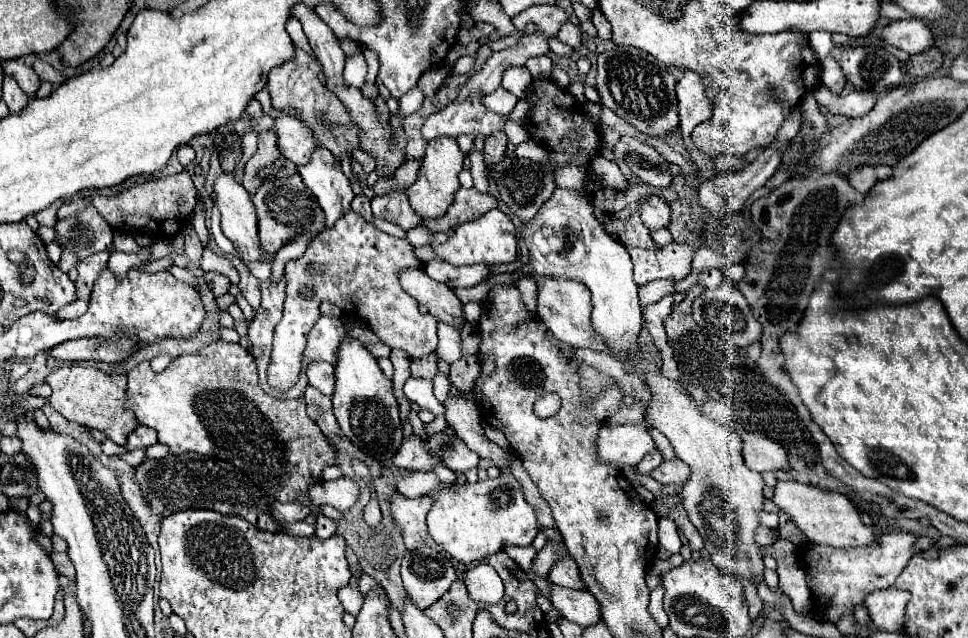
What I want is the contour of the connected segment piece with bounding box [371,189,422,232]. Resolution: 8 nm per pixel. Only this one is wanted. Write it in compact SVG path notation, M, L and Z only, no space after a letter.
M391 189L385 195L371 199L373 215L391 223L397 223L407 232L421 222L421 217L411 209L405 189Z

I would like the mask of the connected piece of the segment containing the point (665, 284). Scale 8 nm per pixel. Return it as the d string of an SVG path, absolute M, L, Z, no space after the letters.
M651 281L647 285L639 287L639 303L641 307L647 307L651 303L657 303L661 297L673 293L675 281Z

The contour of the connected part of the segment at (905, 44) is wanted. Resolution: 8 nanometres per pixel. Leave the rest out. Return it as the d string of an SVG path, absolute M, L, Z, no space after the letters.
M893 21L883 29L883 39L909 55L923 53L935 43L935 35L921 21Z

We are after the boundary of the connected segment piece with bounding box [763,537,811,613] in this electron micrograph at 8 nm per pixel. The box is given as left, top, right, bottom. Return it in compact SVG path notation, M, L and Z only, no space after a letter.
M777 539L773 545L763 549L763 555L773 555L777 559L777 573L781 591L793 601L797 613L801 613L809 605L809 589L805 585L805 573L797 565L797 547L791 541Z

